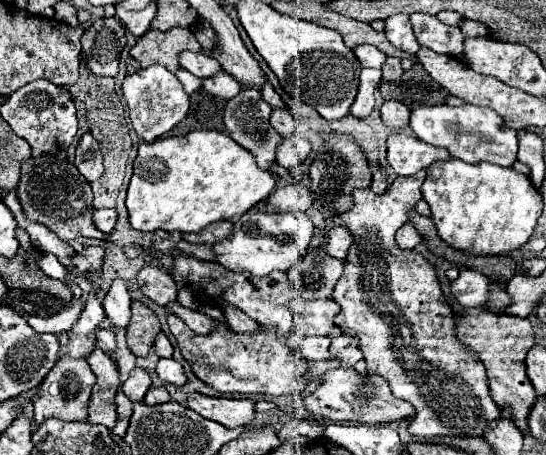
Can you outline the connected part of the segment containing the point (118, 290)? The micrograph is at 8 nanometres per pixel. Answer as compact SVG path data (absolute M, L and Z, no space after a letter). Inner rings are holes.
M116 278L106 294L106 298L102 300L106 316L110 318L110 322L114 326L126 328L130 322L130 294L126 288L126 282L122 278Z

